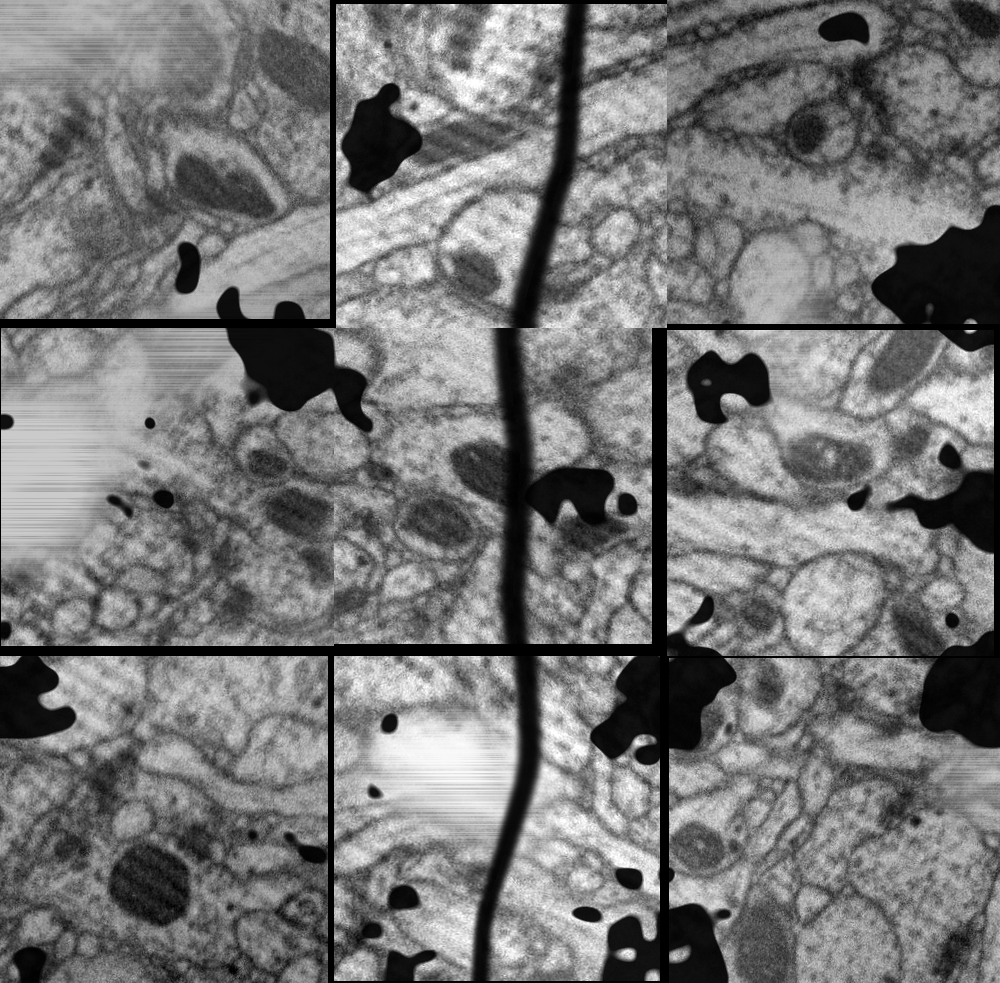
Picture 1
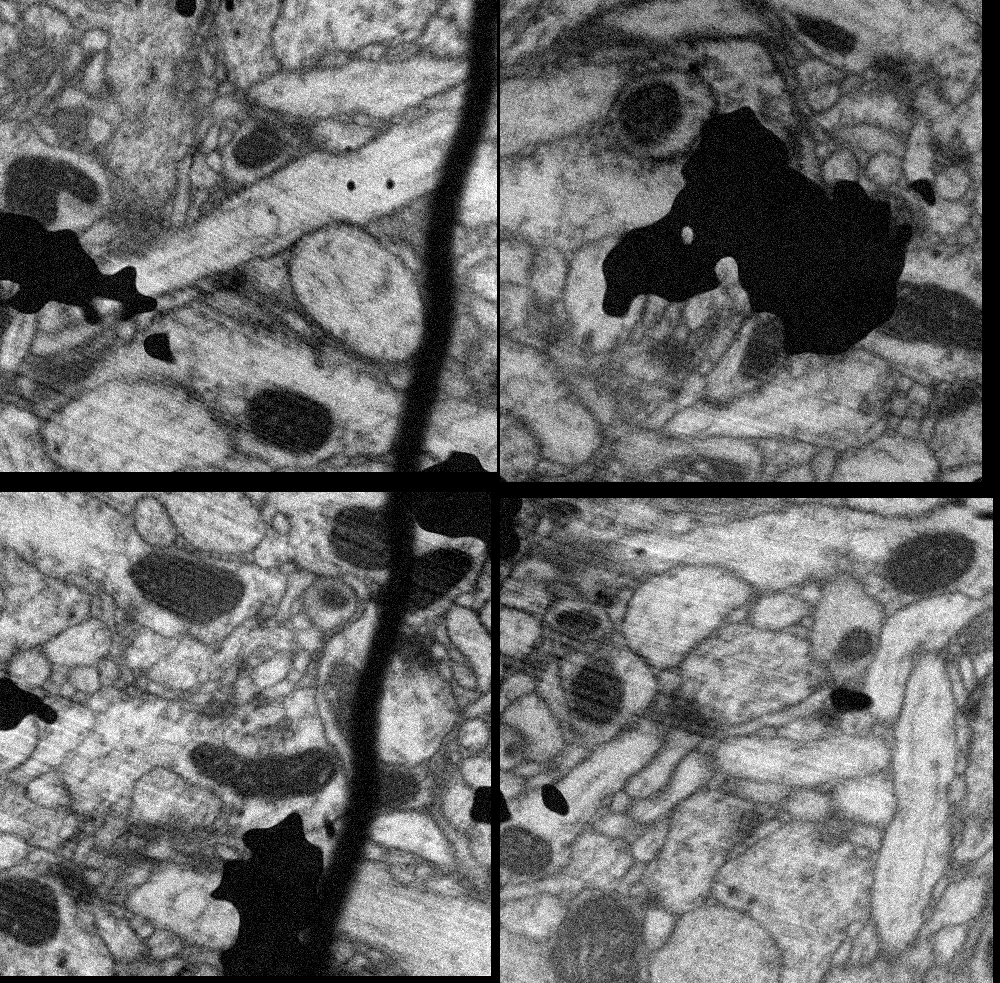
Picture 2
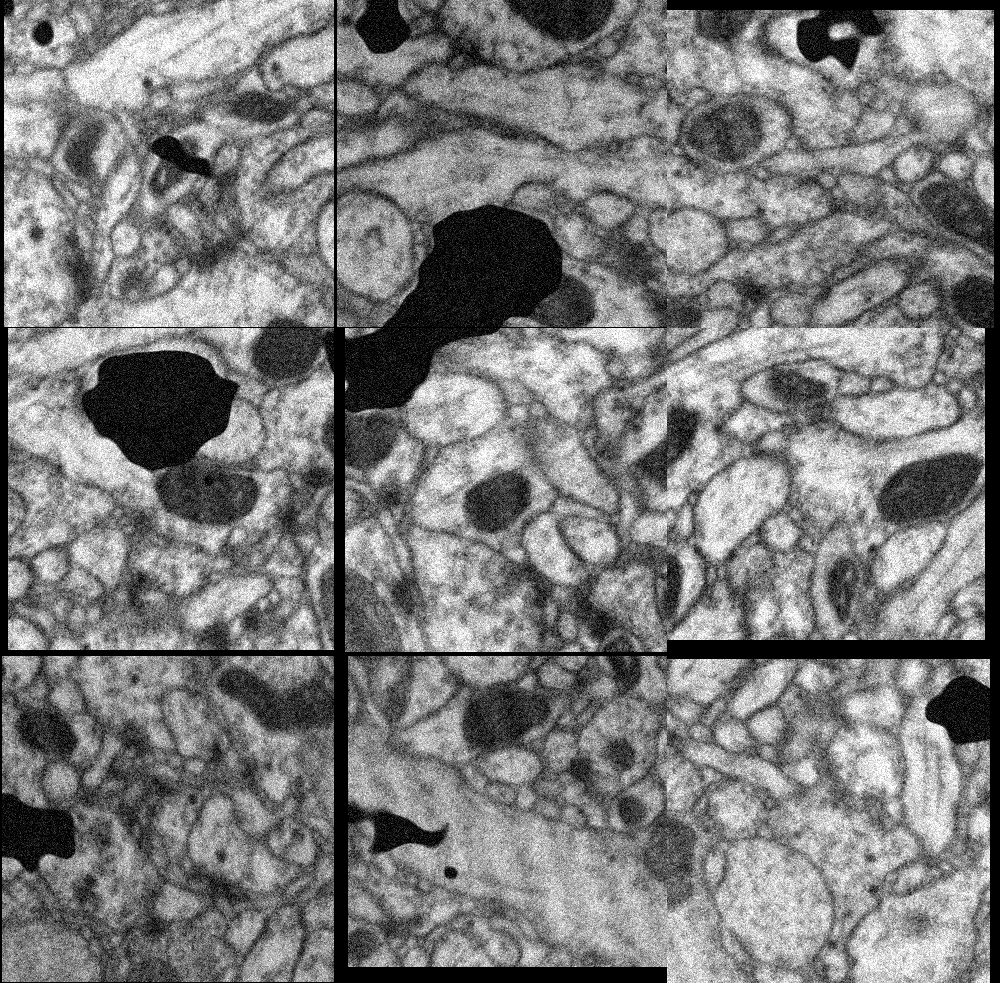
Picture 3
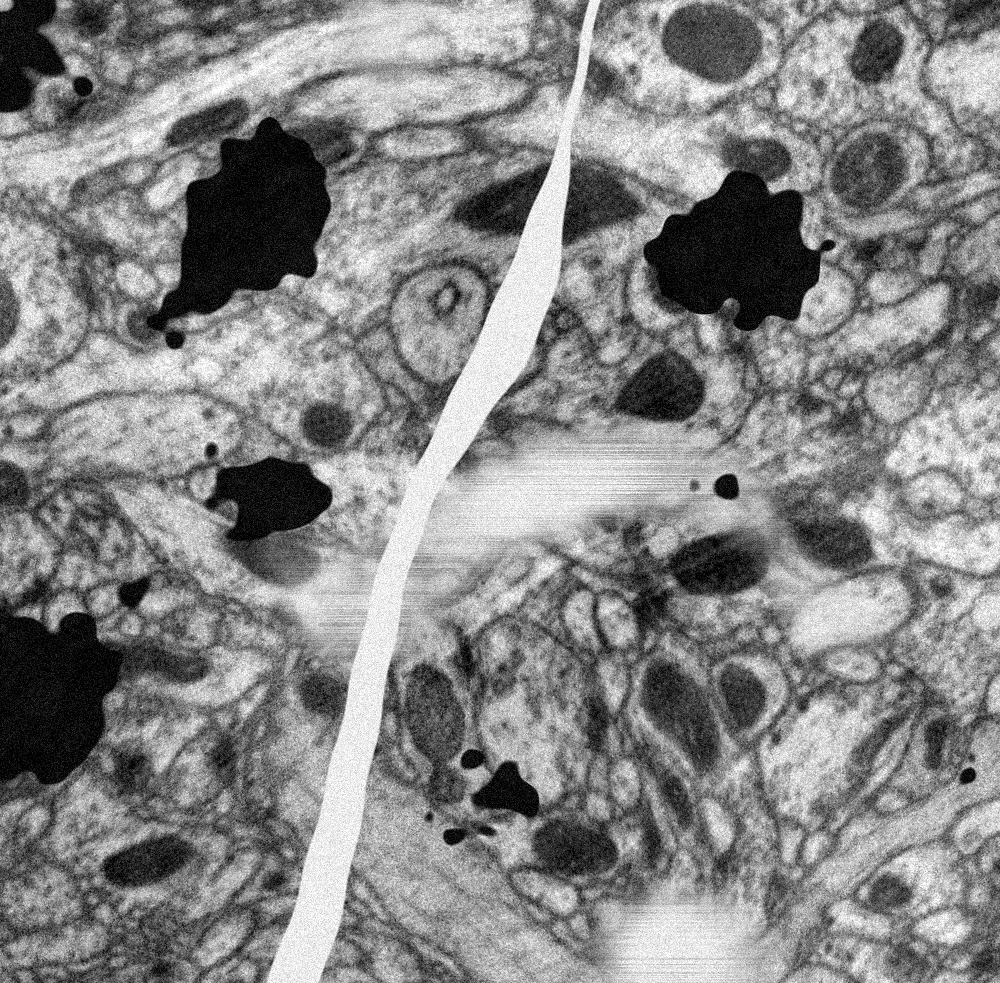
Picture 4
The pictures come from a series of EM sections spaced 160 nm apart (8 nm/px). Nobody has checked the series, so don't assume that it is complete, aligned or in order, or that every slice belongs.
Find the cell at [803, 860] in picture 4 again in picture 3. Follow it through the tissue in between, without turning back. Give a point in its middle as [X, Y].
[770, 727]

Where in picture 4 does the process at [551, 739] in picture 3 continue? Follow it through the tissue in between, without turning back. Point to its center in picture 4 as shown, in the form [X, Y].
[608, 916]

